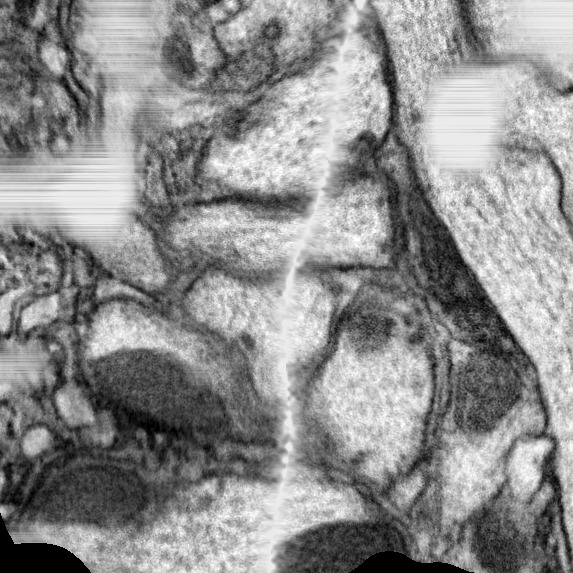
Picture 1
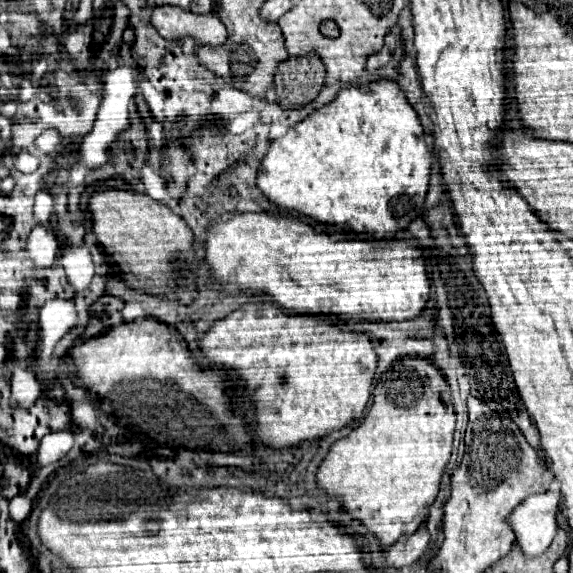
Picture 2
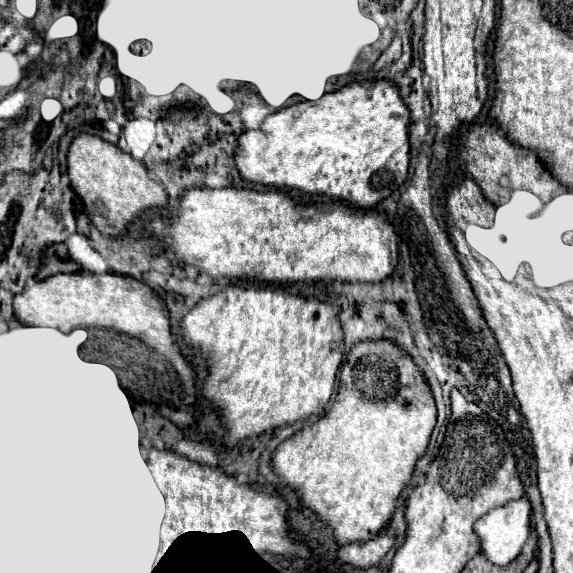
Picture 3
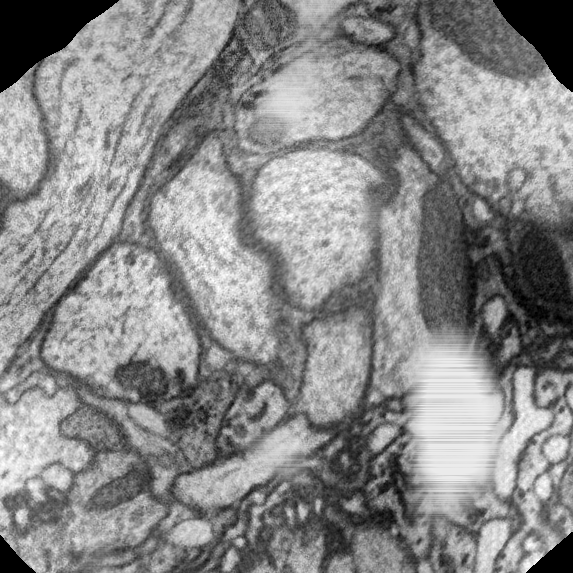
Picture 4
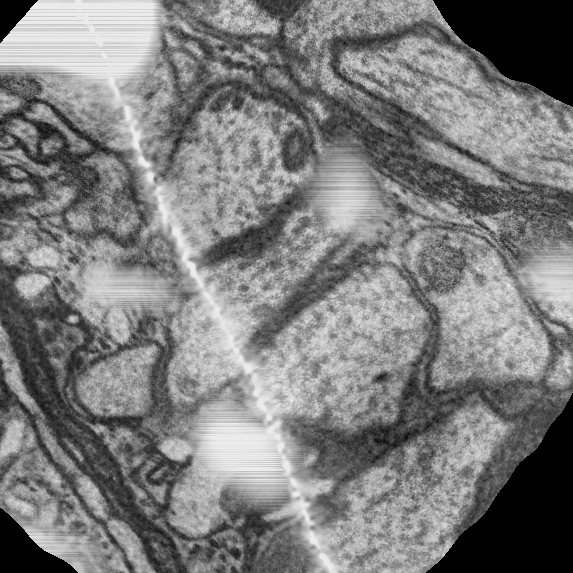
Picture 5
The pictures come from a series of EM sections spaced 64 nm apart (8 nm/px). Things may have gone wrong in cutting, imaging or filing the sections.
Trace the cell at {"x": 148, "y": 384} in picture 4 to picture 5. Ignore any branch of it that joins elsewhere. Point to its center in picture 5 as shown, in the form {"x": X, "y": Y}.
{"x": 234, "y": 169}

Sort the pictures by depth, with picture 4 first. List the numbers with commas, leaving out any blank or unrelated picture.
4, 1, 2, 3, 5

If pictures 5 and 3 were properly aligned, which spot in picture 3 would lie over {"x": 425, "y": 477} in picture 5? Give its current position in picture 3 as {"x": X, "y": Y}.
{"x": 191, "y": 510}

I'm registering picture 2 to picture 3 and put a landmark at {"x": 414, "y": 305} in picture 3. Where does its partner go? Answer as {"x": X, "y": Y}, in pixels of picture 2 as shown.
{"x": 437, "y": 325}

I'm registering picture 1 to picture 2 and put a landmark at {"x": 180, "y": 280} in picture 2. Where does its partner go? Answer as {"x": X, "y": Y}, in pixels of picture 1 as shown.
{"x": 140, "y": 266}

